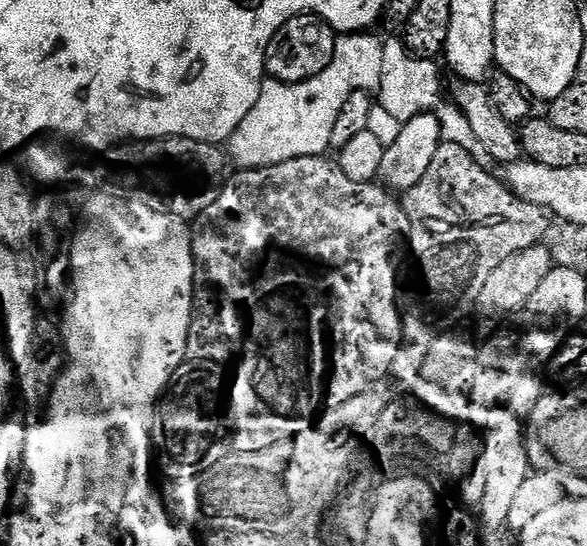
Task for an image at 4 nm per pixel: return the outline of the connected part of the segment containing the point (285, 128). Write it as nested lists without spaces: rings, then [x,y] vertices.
[[[344,33],[335,40],[327,67],[310,78],[284,83],[263,80],[254,107],[226,140],[224,149],[237,168],[269,167],[294,157],[324,155],[332,122],[350,95],[377,90],[382,66],[381,40],[372,33]]]

